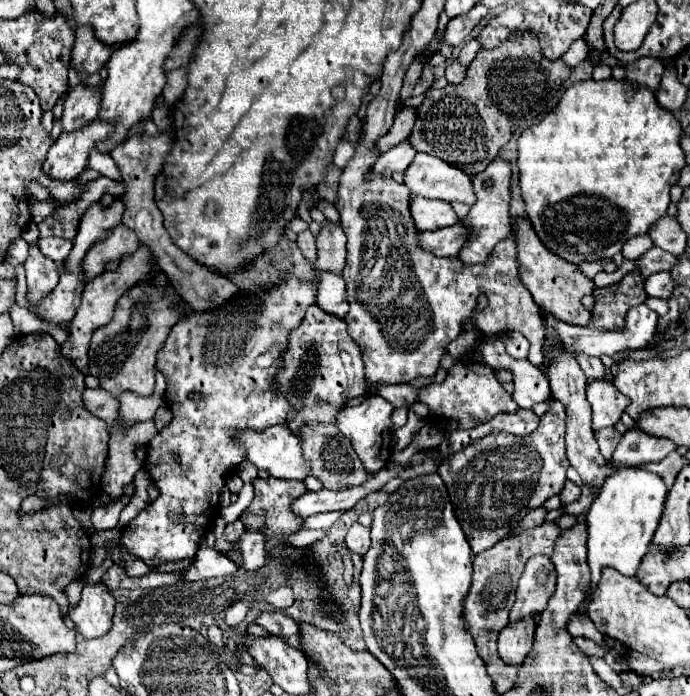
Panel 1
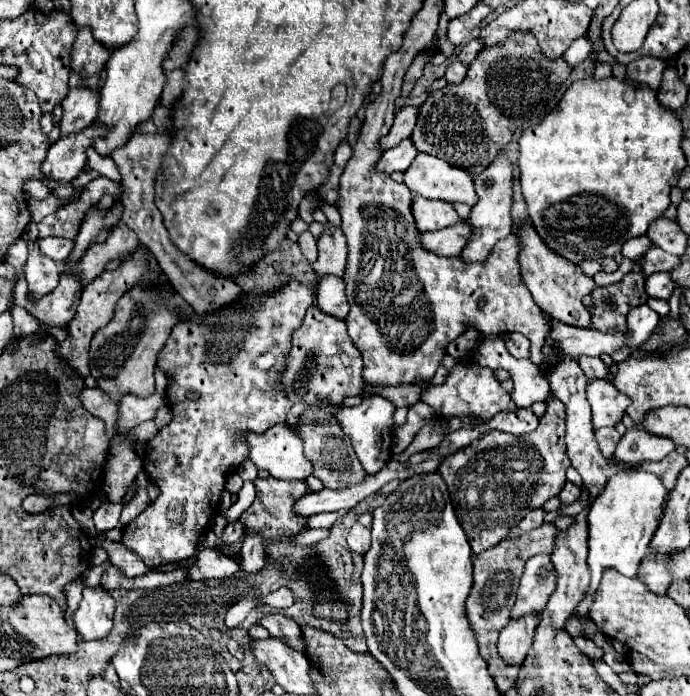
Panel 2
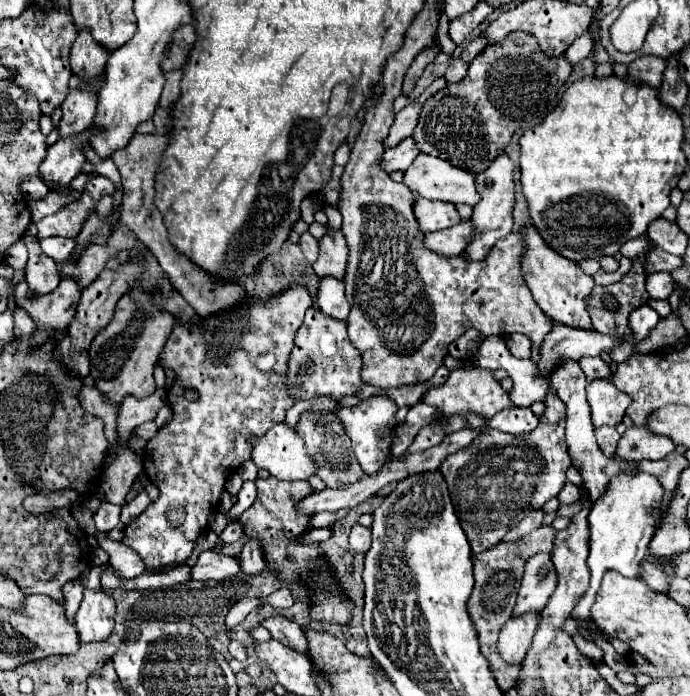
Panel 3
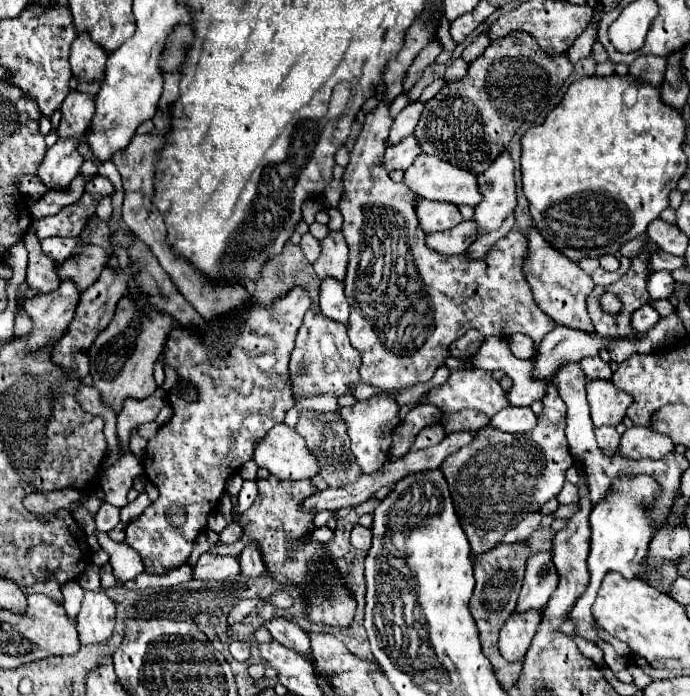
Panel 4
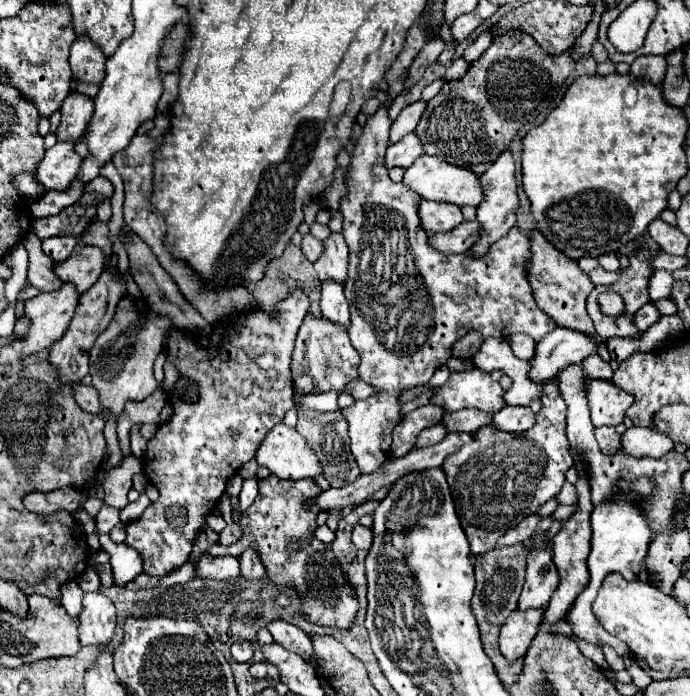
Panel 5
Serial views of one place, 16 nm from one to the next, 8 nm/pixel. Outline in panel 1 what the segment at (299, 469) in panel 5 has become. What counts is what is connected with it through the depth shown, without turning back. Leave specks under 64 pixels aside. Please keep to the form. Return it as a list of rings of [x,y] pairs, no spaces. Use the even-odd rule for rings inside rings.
[[[276,424],[276,428],[266,428],[264,432],[240,432],[236,436],[240,444],[246,446],[246,458],[260,470],[268,470],[274,478],[284,480],[304,480],[310,476],[310,466],[302,456],[302,440],[284,424]]]

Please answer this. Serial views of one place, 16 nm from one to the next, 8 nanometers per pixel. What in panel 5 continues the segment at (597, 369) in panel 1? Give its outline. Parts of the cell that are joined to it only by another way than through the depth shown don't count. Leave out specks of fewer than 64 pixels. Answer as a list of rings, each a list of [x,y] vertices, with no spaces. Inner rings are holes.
[[[586,358],[582,362],[582,370],[584,374],[594,380],[594,378],[604,378],[604,380],[612,380],[612,368],[608,362],[604,362],[602,358]]]

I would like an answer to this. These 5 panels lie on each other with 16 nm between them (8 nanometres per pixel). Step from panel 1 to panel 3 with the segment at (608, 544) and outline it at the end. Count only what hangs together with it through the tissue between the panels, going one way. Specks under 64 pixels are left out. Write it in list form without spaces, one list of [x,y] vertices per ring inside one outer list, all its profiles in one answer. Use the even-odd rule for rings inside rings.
[[[618,474],[612,478],[606,494],[592,506],[590,510],[590,556],[588,556],[588,568],[590,568],[590,586],[584,592],[584,596],[578,600],[574,606],[570,618],[578,622],[578,634],[586,640],[596,640],[596,636],[602,636],[606,642],[614,646],[614,650],[622,656],[630,654],[628,644],[622,640],[616,640],[614,636],[608,636],[600,628],[592,628],[594,620],[590,616],[590,608],[594,604],[596,592],[600,588],[602,576],[606,570],[616,570],[626,578],[636,578],[640,572],[642,560],[648,556],[648,544],[654,536],[656,530],[656,520],[654,520],[654,510],[660,502],[662,486],[660,482],[650,476],[650,474]]]

